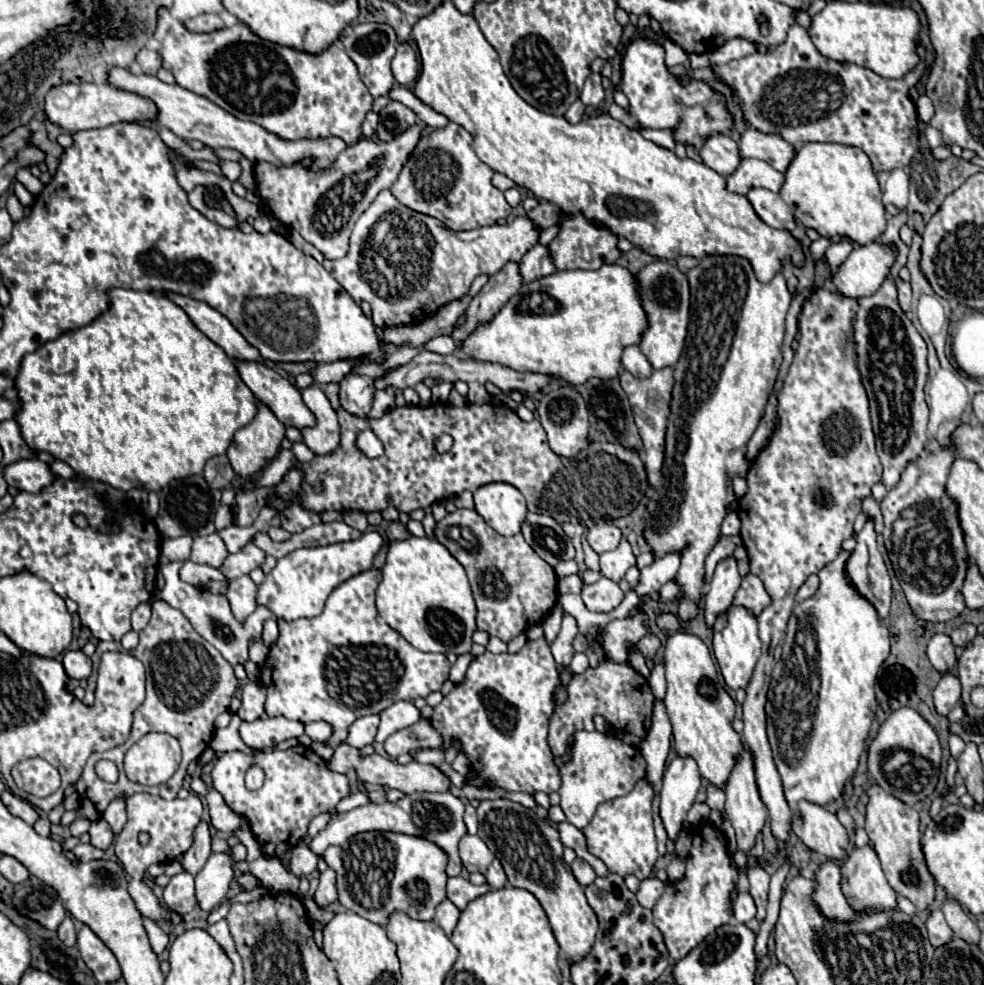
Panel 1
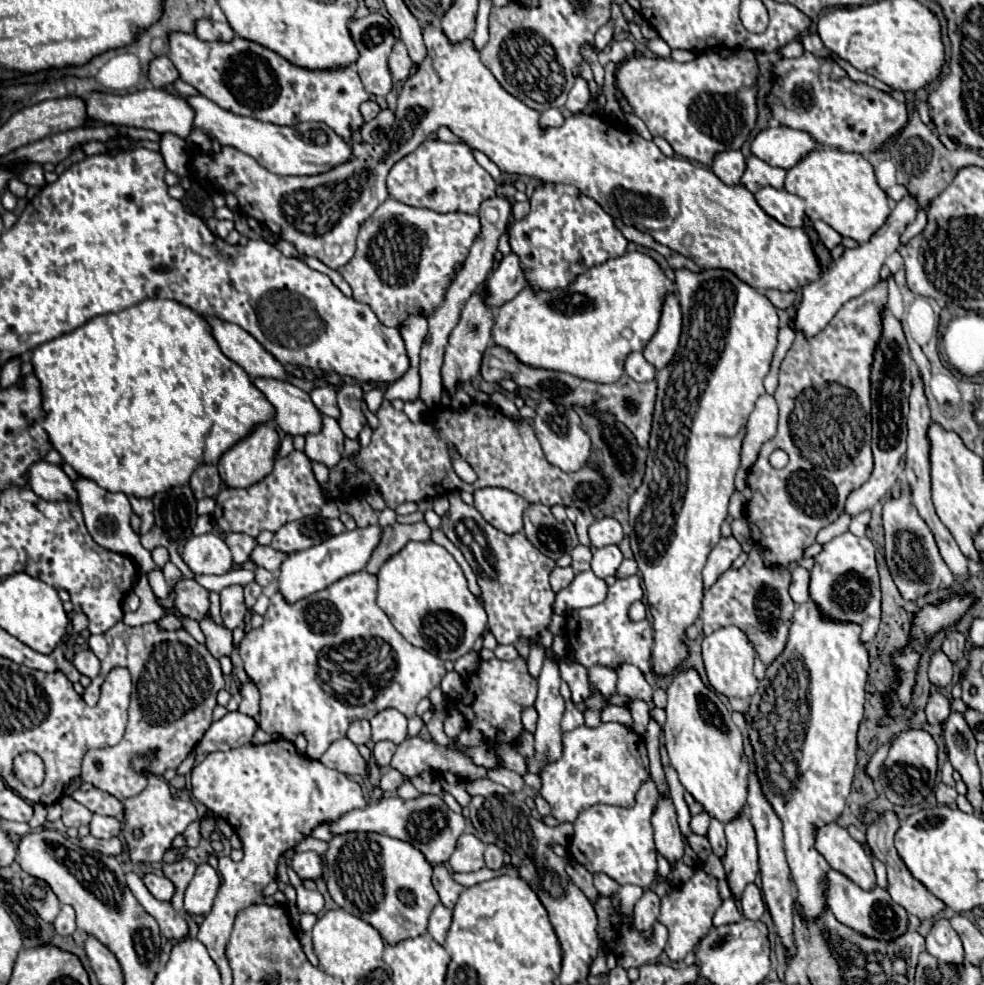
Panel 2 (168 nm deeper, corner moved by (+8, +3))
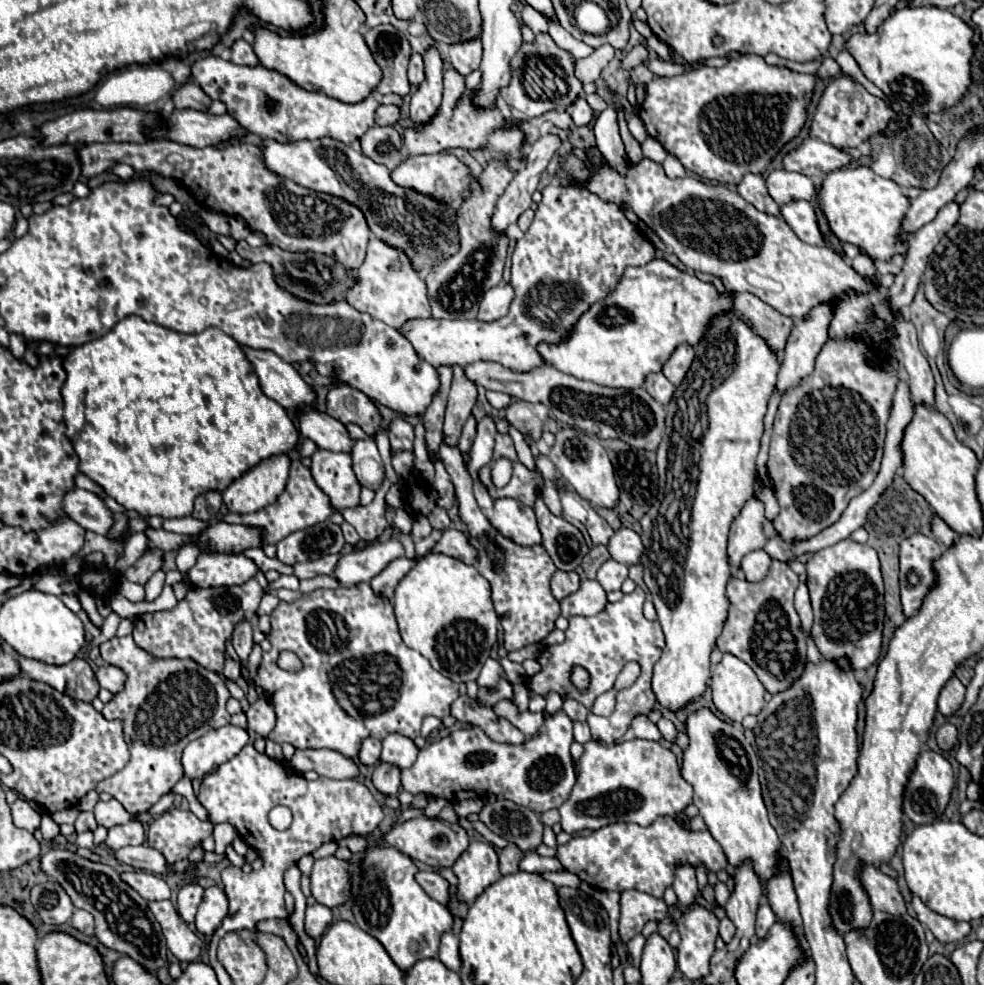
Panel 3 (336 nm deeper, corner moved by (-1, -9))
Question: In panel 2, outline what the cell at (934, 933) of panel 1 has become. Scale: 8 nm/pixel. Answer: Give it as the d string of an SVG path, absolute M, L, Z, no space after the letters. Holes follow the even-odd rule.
M938 918L926 936L926 950L946 964L962 964L962 942L946 918Z

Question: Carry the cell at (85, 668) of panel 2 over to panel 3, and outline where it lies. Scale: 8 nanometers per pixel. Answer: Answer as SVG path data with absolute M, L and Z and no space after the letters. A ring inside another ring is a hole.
M117 666L97 668L95 676L97 676L101 688L105 688L105 690L109 690L109 692L113 692L113 694L119 694L119 692L125 688L127 676L125 676L125 672L123 672L121 668L117 668Z

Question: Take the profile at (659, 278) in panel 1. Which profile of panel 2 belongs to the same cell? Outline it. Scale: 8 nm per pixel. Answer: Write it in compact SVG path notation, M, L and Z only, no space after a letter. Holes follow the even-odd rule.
M672 292L664 298L662 304L662 316L660 316L660 326L652 340L646 344L642 350L644 358L656 368L662 370L674 356L680 340L680 328L682 328L682 314L680 314L680 304L678 296Z

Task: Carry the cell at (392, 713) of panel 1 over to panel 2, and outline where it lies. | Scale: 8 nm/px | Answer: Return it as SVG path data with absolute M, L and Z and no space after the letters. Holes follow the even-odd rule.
M386 708L378 712L372 720L372 740L392 740L394 744L400 744L408 736L408 718L398 712L396 708Z

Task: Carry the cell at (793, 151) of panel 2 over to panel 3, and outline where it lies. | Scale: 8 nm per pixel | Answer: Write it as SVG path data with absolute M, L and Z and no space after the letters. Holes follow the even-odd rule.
M807 138L797 150L783 158L785 170L811 176L815 182L821 182L829 172L849 166L851 162L853 158L849 152L835 148L833 144L825 144L819 138Z

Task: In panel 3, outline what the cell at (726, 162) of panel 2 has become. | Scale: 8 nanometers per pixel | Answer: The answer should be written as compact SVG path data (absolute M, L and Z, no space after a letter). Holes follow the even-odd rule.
M747 174L747 176L741 180L741 184L737 184L737 192L739 192L747 202L751 202L757 210L781 218L781 206L775 204L775 200L771 200L763 176L759 176L759 174Z

